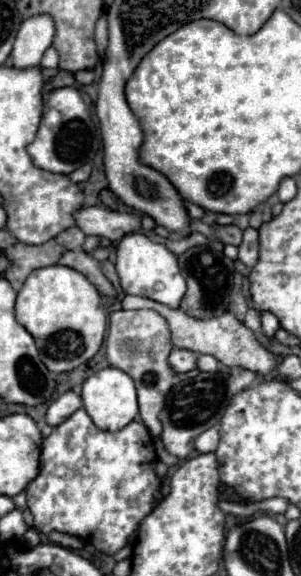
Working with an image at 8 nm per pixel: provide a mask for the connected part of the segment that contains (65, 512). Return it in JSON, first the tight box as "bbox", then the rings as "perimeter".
{"bbox":[25,408,163,554],"perimeter":[[[81,408],[53,428],[43,440],[41,472],[25,488],[29,510],[35,516],[33,528],[49,534],[53,530],[71,534],[95,546],[97,552],[115,554],[137,530],[139,522],[159,504],[163,480],[155,472],[157,454],[145,424],[133,420],[123,430],[101,432]]]}

